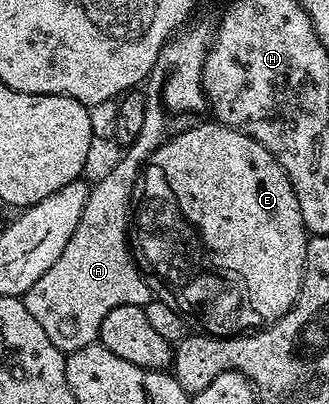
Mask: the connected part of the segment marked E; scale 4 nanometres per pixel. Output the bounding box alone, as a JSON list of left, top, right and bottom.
[152,122,310,319]

